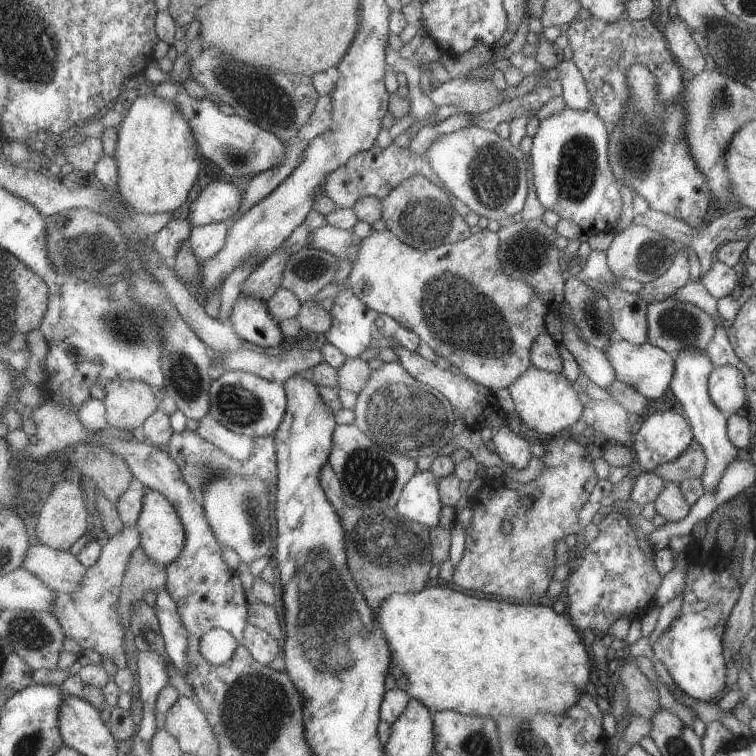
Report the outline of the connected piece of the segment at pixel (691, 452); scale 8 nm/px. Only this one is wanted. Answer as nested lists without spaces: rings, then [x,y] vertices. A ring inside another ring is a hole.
[[[693,439],[677,458],[665,464],[658,464],[649,472],[662,481],[679,483],[685,479],[701,478],[705,465],[706,458],[701,445]]]

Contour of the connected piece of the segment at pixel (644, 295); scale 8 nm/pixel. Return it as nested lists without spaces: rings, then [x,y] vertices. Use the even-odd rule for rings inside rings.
[[[676,246],[671,266],[655,280],[644,283],[637,293],[647,304],[669,298],[677,288],[689,281],[689,264],[685,251]]]

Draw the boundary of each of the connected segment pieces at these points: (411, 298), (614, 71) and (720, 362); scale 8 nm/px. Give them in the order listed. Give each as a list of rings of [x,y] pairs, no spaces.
[[[388,228],[385,231],[374,231],[368,237],[362,239],[360,246],[360,253],[357,260],[354,262],[354,267],[351,276],[351,287],[355,294],[367,305],[369,308],[375,309],[378,313],[392,316],[396,321],[399,321],[404,327],[417,333],[421,342],[425,342],[435,354],[447,360],[450,364],[454,364],[459,372],[468,379],[474,380],[477,384],[488,388],[493,393],[500,388],[506,388],[514,382],[515,378],[519,376],[524,370],[531,366],[529,358],[529,345],[533,338],[545,332],[543,315],[549,312],[546,305],[535,294],[535,291],[524,282],[517,279],[509,278],[504,273],[498,263],[498,234],[496,231],[489,229],[481,229],[480,232],[471,234],[470,237],[464,238],[458,243],[449,243],[440,246],[436,249],[423,252],[409,246],[403,242],[393,231]]]
[[[625,14],[611,22],[591,16],[588,19],[576,18],[563,28],[563,32],[572,50],[572,61],[579,69],[589,93],[592,111],[607,128],[622,115],[627,98],[624,70],[633,63],[646,66],[656,78],[660,101],[673,102],[683,84],[685,73],[673,61],[657,18],[632,21]]]
[[[717,313],[715,316],[711,316],[711,318],[714,329],[705,349],[709,361],[711,361],[714,367],[731,365],[738,369],[742,375],[746,376],[750,370],[735,356],[732,346],[728,341],[726,330],[721,327],[722,318],[720,314]]]

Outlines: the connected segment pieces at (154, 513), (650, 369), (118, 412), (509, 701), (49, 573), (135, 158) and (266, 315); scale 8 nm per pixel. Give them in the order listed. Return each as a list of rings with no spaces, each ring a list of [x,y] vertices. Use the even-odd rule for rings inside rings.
[[[146,487],[149,491],[144,496],[142,511],[138,520],[141,535],[141,545],[145,552],[159,564],[167,566],[171,561],[179,558],[186,545],[186,527],[179,516],[175,505],[158,490]]]
[[[621,339],[620,341],[608,343],[601,352],[613,369],[614,378],[636,390],[649,402],[660,397],[667,390],[669,379],[674,371],[674,360],[664,350],[650,345],[647,341],[640,345],[634,345]]]
[[[114,378],[104,385],[106,397],[105,416],[108,426],[127,429],[143,426],[145,421],[159,409],[155,396],[157,389],[148,382]]]
[[[435,583],[429,584],[421,592],[395,593],[387,597],[382,602],[381,610],[376,614],[381,623],[383,632],[387,637],[392,654],[392,663],[389,673],[395,678],[397,688],[405,689],[412,699],[419,699],[431,712],[457,711],[462,715],[484,716],[484,717],[503,717],[515,716],[516,719],[529,719],[535,714],[561,714],[568,706],[571,706],[583,691],[585,693],[586,682],[593,682],[594,661],[589,658],[583,646],[580,632],[574,629],[569,617],[564,613],[555,614],[553,609],[541,605],[522,605],[511,603],[499,599],[484,599],[467,596],[459,590],[451,590],[445,586]]]
[[[39,542],[30,544],[22,569],[31,571],[31,574],[41,578],[47,586],[55,591],[66,593],[72,593],[80,589],[88,571],[88,568],[81,564],[78,555],[74,556],[69,551],[60,551]]]
[[[153,93],[137,98],[122,118],[118,134],[118,149],[115,156],[120,172],[118,195],[126,206],[147,214],[175,212],[177,208],[181,208],[187,199],[191,198],[189,190],[195,186],[199,178],[202,156],[192,126],[176,107],[174,99],[165,102]]]
[[[240,294],[233,304],[229,322],[244,340],[262,347],[279,346],[284,340],[280,322],[273,318],[267,301]]]

